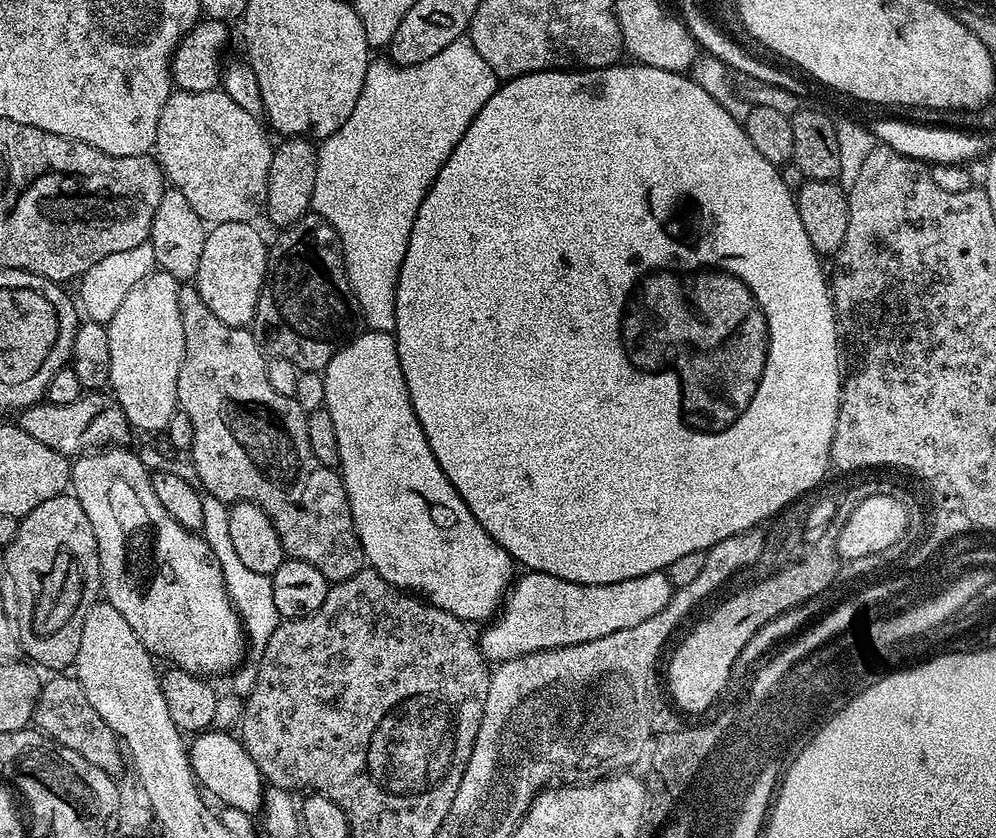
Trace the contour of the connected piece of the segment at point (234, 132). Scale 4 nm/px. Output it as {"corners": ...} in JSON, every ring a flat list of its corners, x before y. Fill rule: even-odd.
{"corners":[[223,90,214,92,181,92,173,91,162,110,162,118,158,118,158,134,156,135,155,159,159,160,167,183,182,194,186,194,186,202,194,206,194,214,202,218,205,225,222,222,248,222,251,216,261,215,268,202,268,171,272,161,274,144,268,141,269,133,265,125,259,124,257,117,251,112,242,110,234,98,230,98]]}

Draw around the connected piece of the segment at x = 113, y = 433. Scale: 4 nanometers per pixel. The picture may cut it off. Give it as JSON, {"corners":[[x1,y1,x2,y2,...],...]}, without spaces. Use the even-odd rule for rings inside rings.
{"corners":[[100,390,89,391,87,394,81,394,78,399,69,404,49,404,41,402,24,409,19,413,18,423,26,434,30,434,37,442,43,442,44,445,50,446,50,450,58,450,58,454,69,458,79,458,89,452,107,449,109,446,124,446,129,442,128,432,130,425,122,406,116,401,115,396,105,394]]}

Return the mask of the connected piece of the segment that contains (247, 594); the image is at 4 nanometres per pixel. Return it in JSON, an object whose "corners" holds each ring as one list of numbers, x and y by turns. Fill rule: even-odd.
{"corners":[[208,493,202,494,203,526,201,535,210,546,215,558,223,572,224,585,227,587,228,597,231,598,236,612,244,626,245,637,249,645,262,648,269,641,270,635,277,628,280,617,274,603,273,584,269,576,257,574,254,570,247,569,243,561,239,560,234,551,230,535,229,505,222,503,218,498]]}

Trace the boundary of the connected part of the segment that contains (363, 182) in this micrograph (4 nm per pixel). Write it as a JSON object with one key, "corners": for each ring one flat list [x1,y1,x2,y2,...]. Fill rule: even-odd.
{"corners":[[468,38,450,42,450,46,446,46,446,50,441,50,439,54,434,54,434,58,430,58,426,62,418,62,414,66,401,68,400,65,392,63,391,59,383,59,373,59,369,63,366,70,366,82,362,82,362,94,358,94,358,102,355,104,350,118,346,118,346,122,342,122,342,126,338,126,336,136,338,141,340,140,340,160,332,160,333,141,331,139,319,141,316,150,318,174,314,178,311,211,315,215,321,216,330,226,334,226,334,230,338,234,340,249,344,255,344,265,348,271,348,281,358,298,363,323,374,332,395,333,398,274,402,270,402,258,406,258,406,246,410,246,410,230,414,230,414,218,418,218,418,206,422,206,422,198,426,198,430,186,438,178,438,170,442,170,442,166,446,162,446,158,450,158,454,146,458,146,458,142,462,142,462,134,466,134,466,130,470,126,470,122,474,122,478,110,482,110,482,106,486,106,486,102,490,102,490,98,496,93,498,77,494,74,494,70,490,70,490,66,486,66,486,58,482,58,482,54,478,54,478,50],[376,140,380,140,380,156,376,152,364,152,361,156,352,152,352,148,356,147,372,148,375,146]]}

